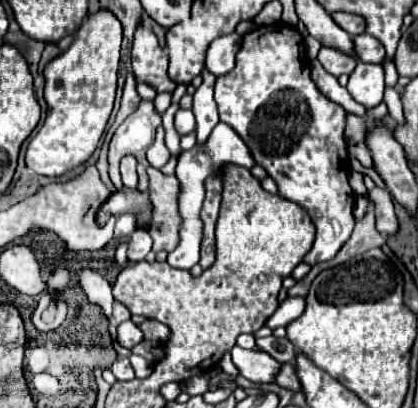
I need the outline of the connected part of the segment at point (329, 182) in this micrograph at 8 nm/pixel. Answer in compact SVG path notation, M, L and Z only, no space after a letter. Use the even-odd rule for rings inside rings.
M268 24L250 30L240 44L236 54L236 66L224 76L216 78L214 100L218 104L220 122L228 124L250 148L252 158L262 166L278 186L278 194L290 202L300 204L312 218L316 226L316 240L312 250L306 254L304 262L310 266L330 260L344 246L354 230L354 200L356 194L348 184L348 152L344 140L346 110L326 98L310 78L310 62L304 52L304 40L294 26Z

